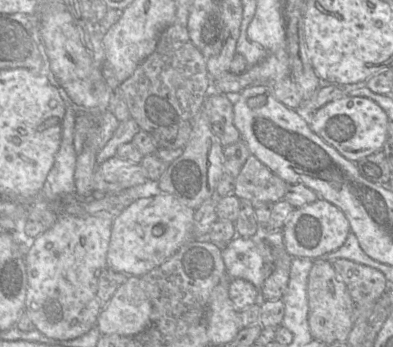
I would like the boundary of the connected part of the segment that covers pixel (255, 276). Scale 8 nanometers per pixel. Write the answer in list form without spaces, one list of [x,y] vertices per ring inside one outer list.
[[[236,233],[233,239],[222,250],[222,257],[225,263],[226,271],[230,279],[245,279],[253,283],[257,290],[256,303],[257,305],[263,305],[267,300],[263,296],[262,287],[264,281],[272,274],[274,270],[274,264],[271,258],[264,258],[254,241],[250,237],[239,236]]]

